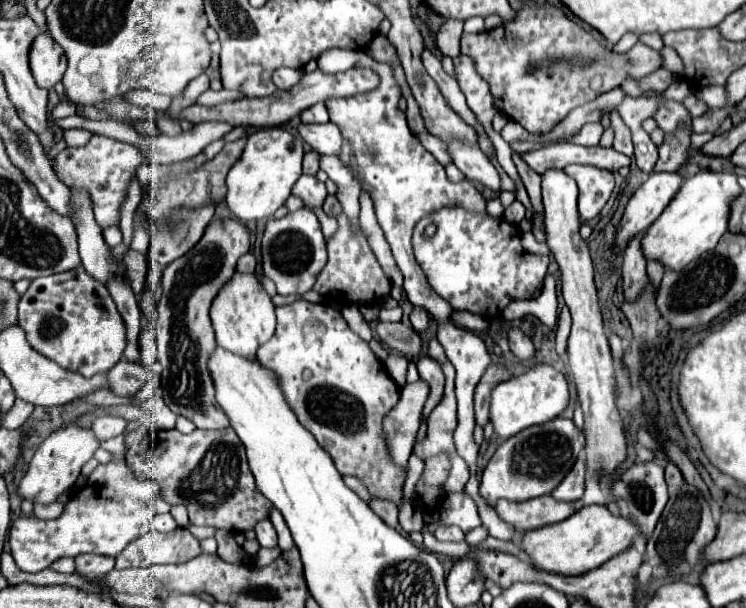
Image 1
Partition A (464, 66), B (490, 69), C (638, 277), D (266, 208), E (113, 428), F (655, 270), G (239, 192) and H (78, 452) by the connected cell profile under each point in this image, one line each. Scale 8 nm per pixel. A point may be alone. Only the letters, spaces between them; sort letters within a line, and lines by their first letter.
A
B
C
D G
E
F
H

